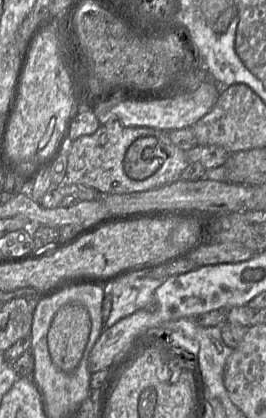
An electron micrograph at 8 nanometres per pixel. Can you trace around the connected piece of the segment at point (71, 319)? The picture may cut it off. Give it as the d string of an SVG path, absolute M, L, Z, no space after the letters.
M68 303L56 312L48 333L48 350L57 368L73 372L79 365L91 332L91 318L80 303Z

